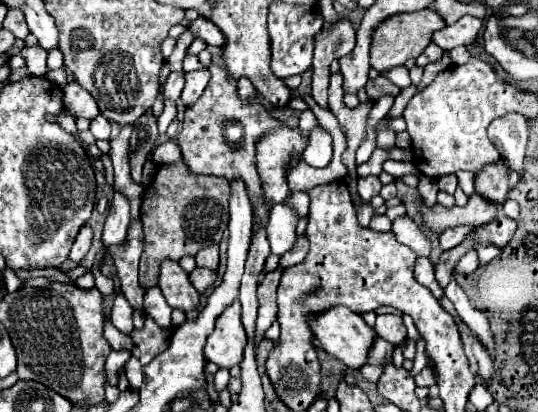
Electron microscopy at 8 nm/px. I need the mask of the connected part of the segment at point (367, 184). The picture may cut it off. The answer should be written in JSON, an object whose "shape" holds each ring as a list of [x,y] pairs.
{"shape":[[[368,176],[368,178],[360,178],[358,180],[358,192],[364,200],[370,200],[372,196],[376,196],[382,188],[382,182],[376,176]]]}

